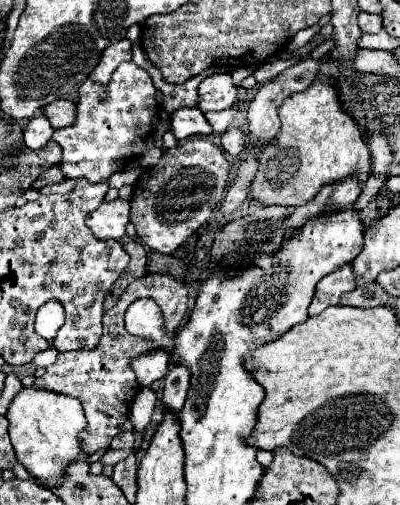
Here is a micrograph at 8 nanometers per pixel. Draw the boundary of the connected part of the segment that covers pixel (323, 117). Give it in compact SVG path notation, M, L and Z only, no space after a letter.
M313 82L307 90L289 96L281 108L279 108L279 118L281 118L281 130L279 134L267 144L267 148L261 152L261 166L257 170L257 176L253 180L251 196L253 200L261 204L285 204L285 206L303 206L309 200L317 196L317 192L333 182L347 180L351 176L359 178L361 190L365 188L365 182L369 178L369 148L365 148L365 142L361 140L361 130L353 122L351 116L347 116L339 104L335 88Z

